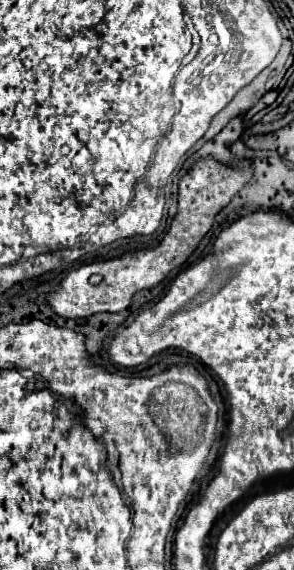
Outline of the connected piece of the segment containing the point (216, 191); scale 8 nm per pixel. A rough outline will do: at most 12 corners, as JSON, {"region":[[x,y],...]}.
{"region":[[216,159],[180,179],[178,213],[150,251],[71,270],[50,307],[122,311],[198,247],[250,181]]}

